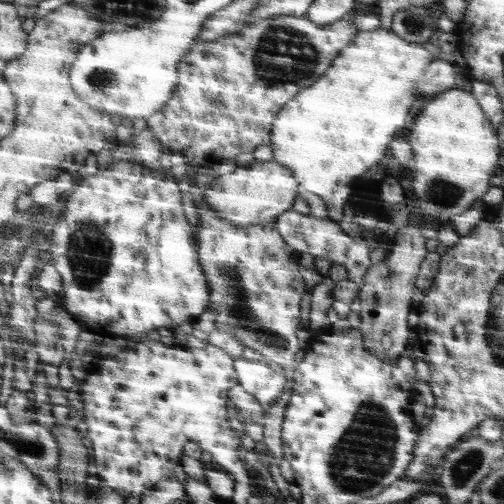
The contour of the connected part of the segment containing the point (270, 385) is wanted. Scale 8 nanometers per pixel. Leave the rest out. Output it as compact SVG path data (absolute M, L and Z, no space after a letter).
M239 357L236 359L238 385L254 396L266 415L273 400L278 400L286 387L285 376L270 369L265 360L256 362Z

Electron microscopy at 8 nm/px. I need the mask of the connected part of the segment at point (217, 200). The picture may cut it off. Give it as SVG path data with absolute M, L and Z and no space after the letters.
M272 159L238 167L232 174L216 178L210 189L205 190L204 200L219 215L231 220L237 227L247 227L260 223L275 223L278 217L292 209L298 198L298 182L288 168Z

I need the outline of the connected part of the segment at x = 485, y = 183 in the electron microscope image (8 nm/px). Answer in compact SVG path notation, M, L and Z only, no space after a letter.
M458 88L435 95L426 102L426 110L419 112L410 130L408 142L414 154L414 174L410 172L414 178L414 200L409 201L410 207L438 218L442 224L450 223L452 216L466 212L478 198L483 198L498 168L500 138L496 138L489 118L476 100Z

